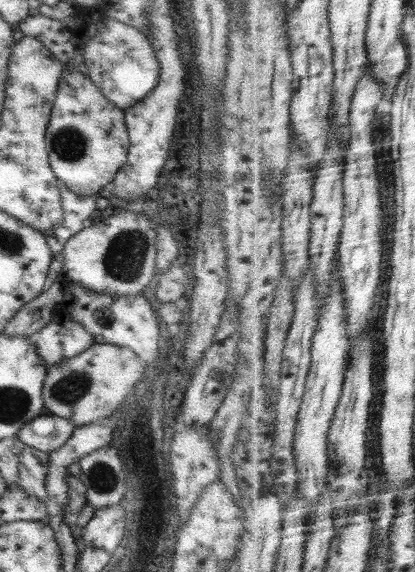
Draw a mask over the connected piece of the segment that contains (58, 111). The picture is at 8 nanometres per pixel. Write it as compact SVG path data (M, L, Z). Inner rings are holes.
M74 66L64 68L61 73L56 99L49 118L48 133L45 137L45 150L52 172L60 184L66 185L70 191L78 195L94 197L98 195L96 193L105 193L104 187L114 181L114 177L119 174L120 167L126 163L131 132L125 123L127 111L108 101L101 89L98 89L87 75L82 74L82 71L83 68Z

